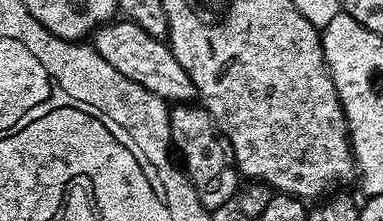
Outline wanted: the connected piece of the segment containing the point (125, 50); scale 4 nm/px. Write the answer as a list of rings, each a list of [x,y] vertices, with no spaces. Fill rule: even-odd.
[[[117,20],[109,24],[105,31],[97,32],[94,39],[97,39],[94,48],[98,55],[102,55],[102,59],[106,59],[110,67],[114,67],[114,71],[122,71],[126,79],[134,79],[134,83],[146,87],[146,91],[158,95],[164,102],[188,103],[196,97],[196,88],[190,75],[186,75],[186,67],[182,67],[182,63],[174,59],[171,48],[161,38],[151,37],[146,30],[132,21]]]

